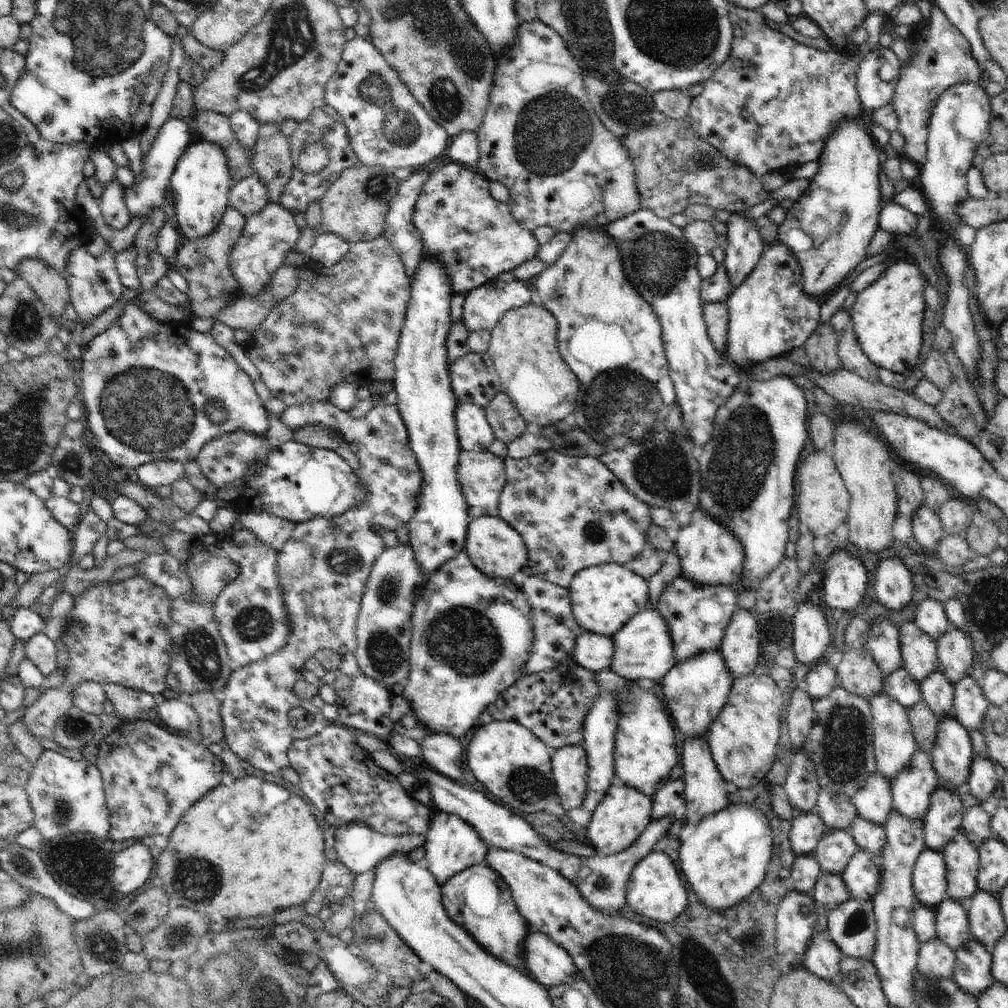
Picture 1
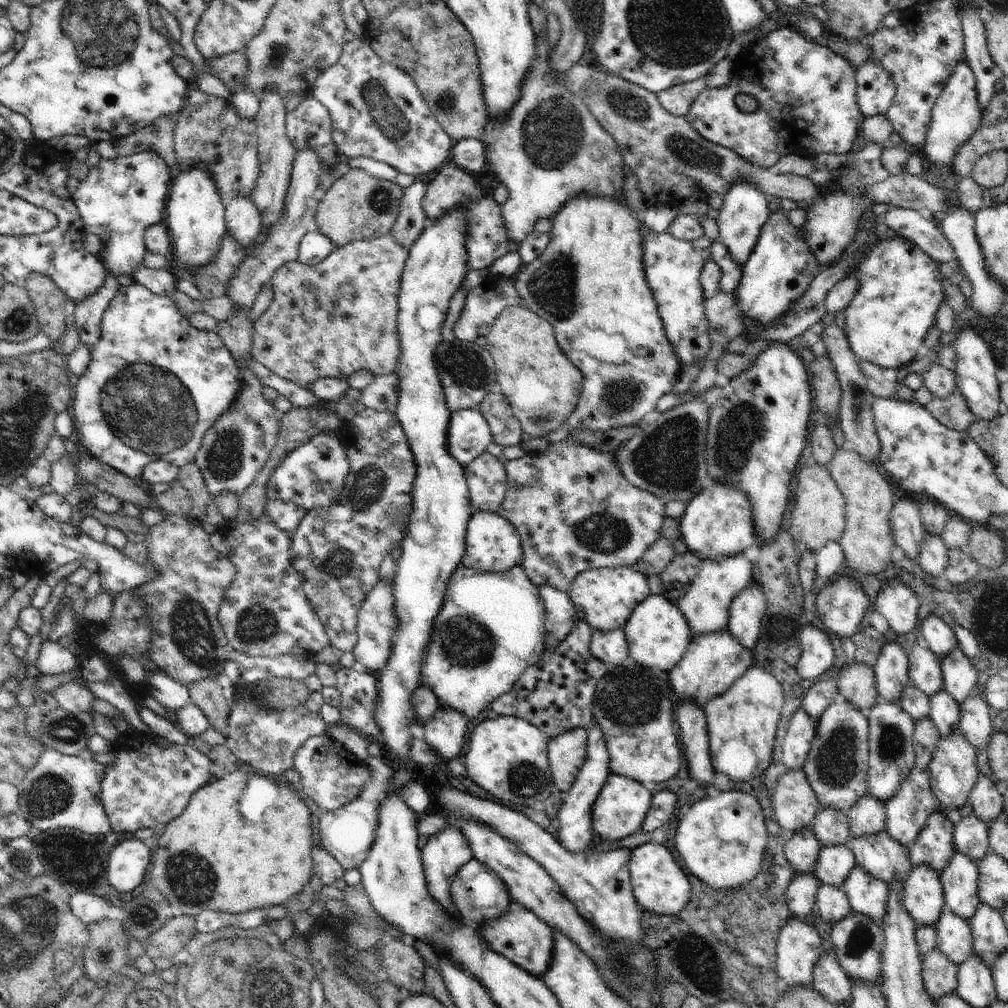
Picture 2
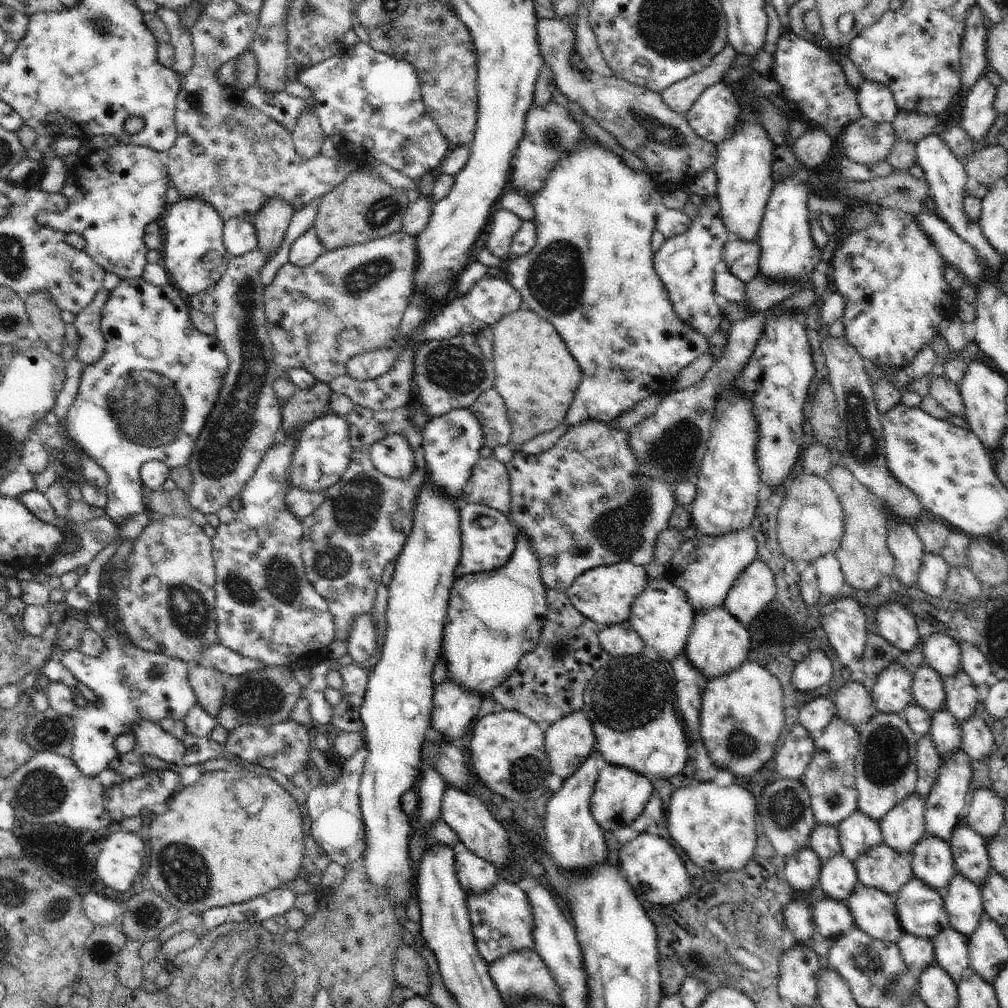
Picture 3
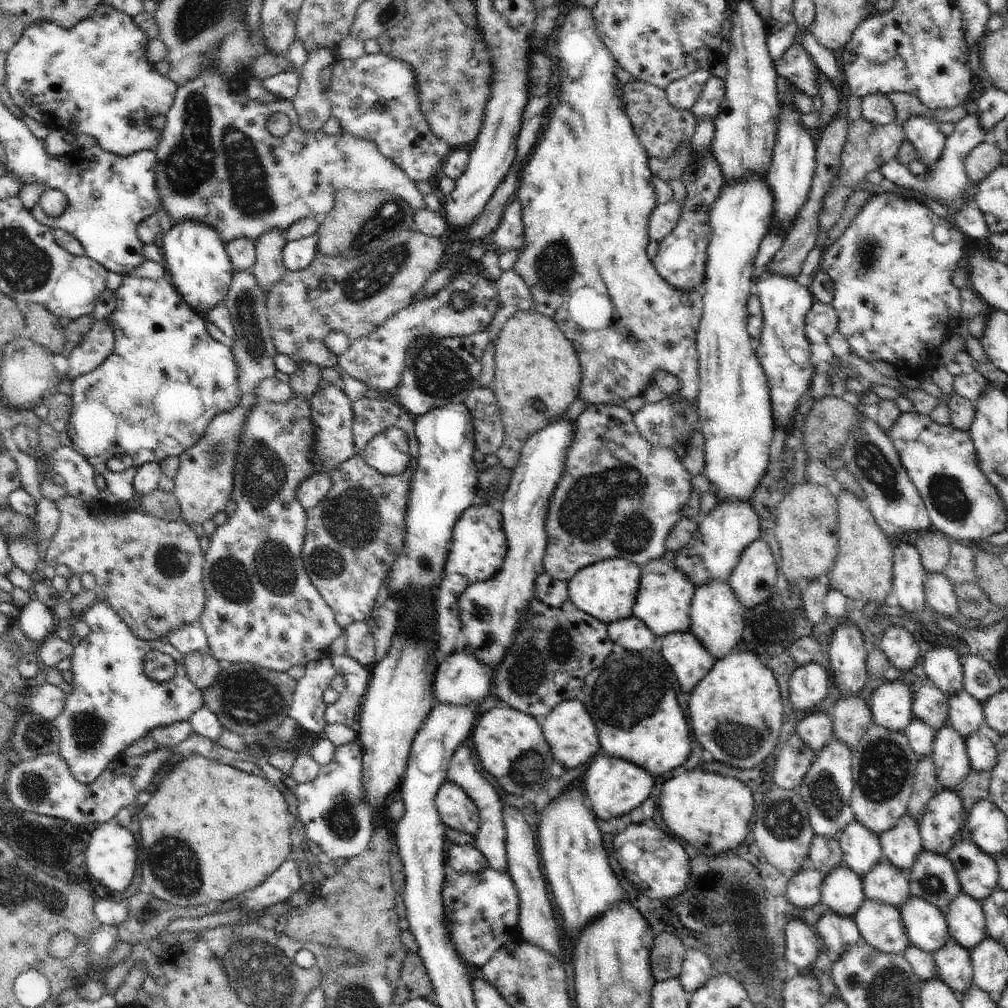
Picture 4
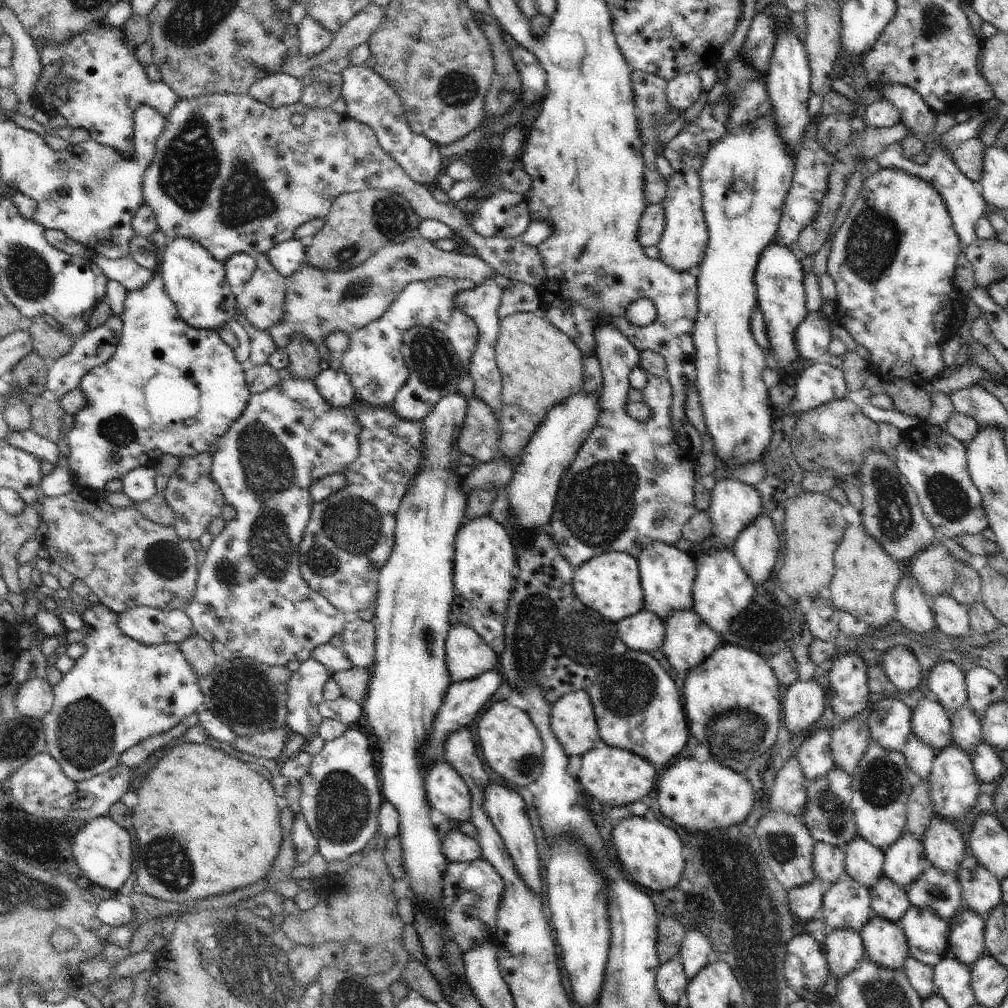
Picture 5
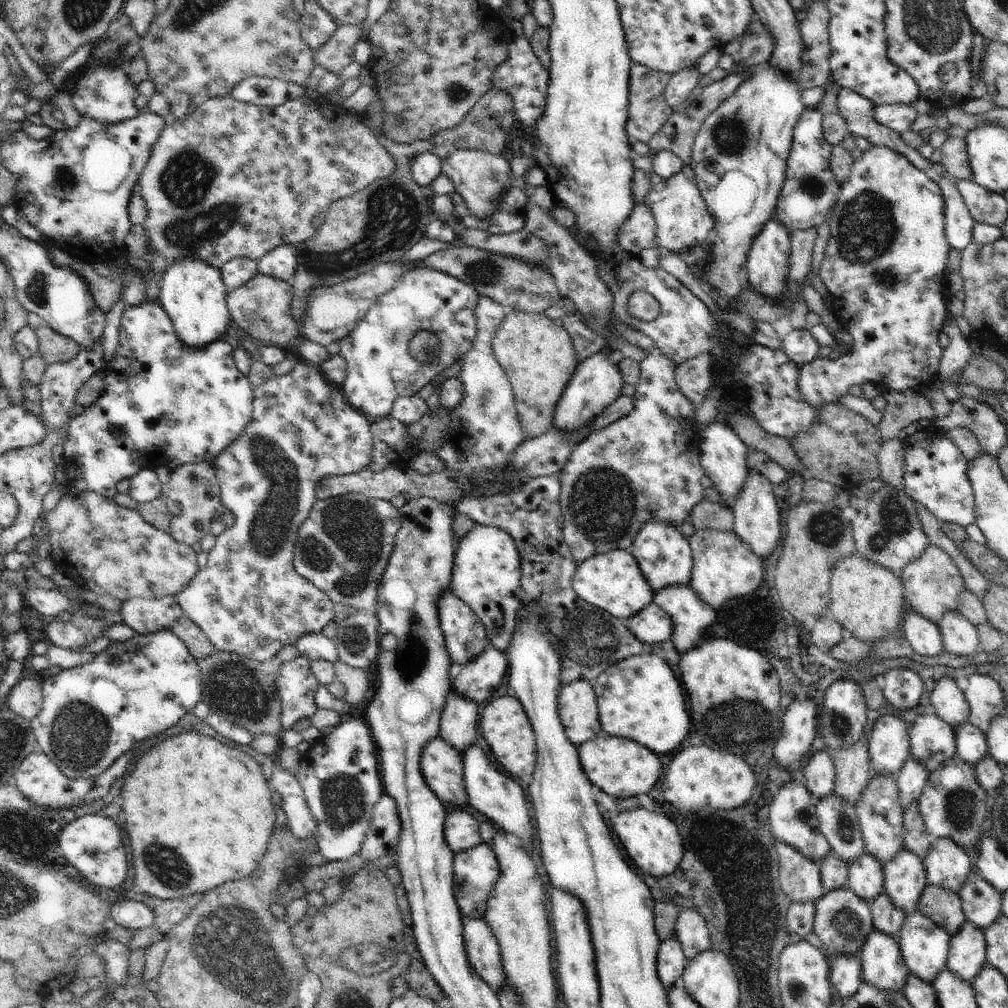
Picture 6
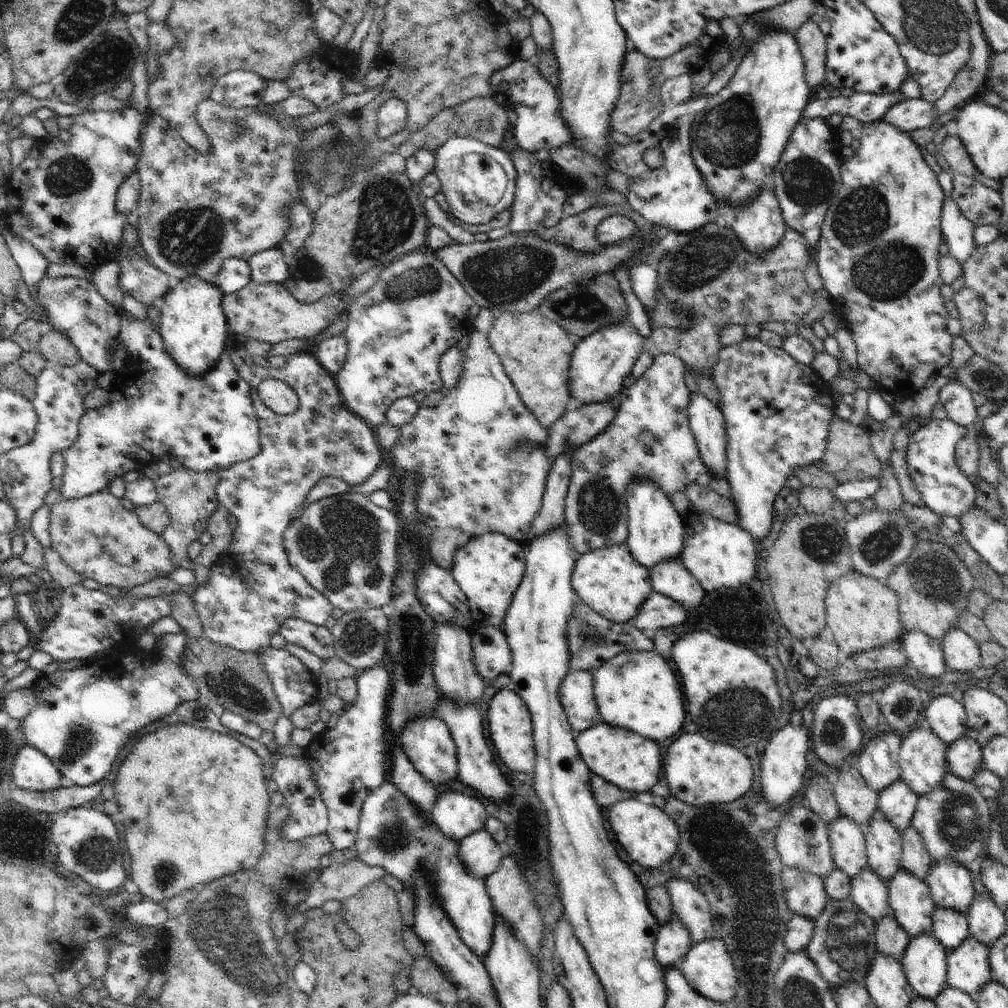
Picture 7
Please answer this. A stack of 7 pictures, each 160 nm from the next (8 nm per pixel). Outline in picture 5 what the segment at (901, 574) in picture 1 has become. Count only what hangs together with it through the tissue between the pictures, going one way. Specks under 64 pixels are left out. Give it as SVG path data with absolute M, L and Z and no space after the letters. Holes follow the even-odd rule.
M895 645L882 654L880 664L886 676L900 692L915 690L920 684L920 663L903 645Z

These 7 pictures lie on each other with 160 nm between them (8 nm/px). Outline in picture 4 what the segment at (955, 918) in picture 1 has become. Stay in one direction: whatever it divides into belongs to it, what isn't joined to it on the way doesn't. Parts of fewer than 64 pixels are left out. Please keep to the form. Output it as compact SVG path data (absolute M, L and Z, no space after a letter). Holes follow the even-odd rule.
M948 938L944 948L934 953L938 980L942 980L959 997L968 992L973 984L973 967L969 951Z

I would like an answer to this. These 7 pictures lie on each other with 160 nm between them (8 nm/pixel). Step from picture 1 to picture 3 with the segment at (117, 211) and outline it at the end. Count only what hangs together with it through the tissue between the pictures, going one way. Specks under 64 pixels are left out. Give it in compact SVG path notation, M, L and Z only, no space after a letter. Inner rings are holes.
M100 288L92 303L74 320L73 326L80 340L76 357L86 365L93 364L104 353L106 342L100 329L101 313L109 297L110 292Z

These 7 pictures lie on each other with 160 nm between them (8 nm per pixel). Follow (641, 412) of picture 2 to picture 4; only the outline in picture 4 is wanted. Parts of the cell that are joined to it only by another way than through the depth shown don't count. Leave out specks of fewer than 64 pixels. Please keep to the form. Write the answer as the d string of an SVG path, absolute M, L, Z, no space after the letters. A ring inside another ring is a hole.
M569 5L568 10L561 18L560 26L556 26L548 37L542 37L541 35L535 35L530 38L530 44L540 44L548 48L548 52L541 52L530 45L530 48L534 52L540 54L546 54L554 65L556 60L560 64L560 70L562 70L562 96L560 96L560 106L556 108L556 112L550 116L550 122L548 122L548 128L542 136L542 142L536 146L534 154L528 158L528 164L524 166L522 170L521 186L516 193L516 197L522 202L523 209L523 226L525 231L526 248L517 256L517 260L512 266L511 270L514 270L524 282L526 286L530 288L530 294L532 294L532 310L536 313L550 318L560 331L573 343L576 355L578 356L581 368L582 368L582 381L580 384L579 396L584 401L584 406L593 406L594 404L607 404L613 403L618 406L623 406L626 400L635 398L639 395L644 395L646 388L654 382L652 376L656 370L664 370L664 372L670 372L670 374L676 376L680 380L680 390L676 394L672 394L670 398L674 398L676 402L678 400L686 400L686 402L696 402L699 390L699 378L698 378L698 352L696 350L696 330L698 330L698 322L702 317L702 298L703 294L701 290L694 290L694 292L682 292L682 290L676 290L672 284L668 284L654 267L653 260L647 258L646 248L650 244L651 240L648 238L648 220L652 210L656 208L656 192L654 192L654 184L652 184L652 172L649 168L649 157L646 154L646 150L642 147L636 132L634 132L634 126L632 126L632 120L630 116L626 114L624 110L624 102L622 98L616 94L618 90L618 84L620 80L616 78L614 70L618 66L616 58L612 56L612 52L604 46L604 42L598 36L598 30L596 30L596 20L592 16L592 9L585 8L584 6Z

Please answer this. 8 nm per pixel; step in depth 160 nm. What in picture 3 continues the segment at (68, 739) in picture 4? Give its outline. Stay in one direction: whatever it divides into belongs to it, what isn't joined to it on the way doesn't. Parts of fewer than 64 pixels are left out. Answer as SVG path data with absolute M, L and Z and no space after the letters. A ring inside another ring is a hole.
M108 625L105 628L104 651L99 658L92 658L80 651L62 653L56 661L62 663L74 677L82 683L83 689L92 690L94 695L86 708L74 708L72 724L74 724L74 738L72 738L72 760L84 776L99 776L108 767L108 764L117 756L114 742L131 730L136 722L148 720L158 724L164 718L184 721L188 712L198 704L196 694L190 687L188 676L191 664L182 662L180 658L172 658L166 654L159 654L142 650L133 644L119 626Z

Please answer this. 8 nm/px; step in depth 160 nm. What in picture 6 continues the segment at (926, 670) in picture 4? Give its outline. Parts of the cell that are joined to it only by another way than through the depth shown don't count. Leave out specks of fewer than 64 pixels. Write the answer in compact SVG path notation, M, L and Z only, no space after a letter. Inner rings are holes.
M940 678L930 696L932 710L955 729L967 721L970 707L965 694L952 678Z

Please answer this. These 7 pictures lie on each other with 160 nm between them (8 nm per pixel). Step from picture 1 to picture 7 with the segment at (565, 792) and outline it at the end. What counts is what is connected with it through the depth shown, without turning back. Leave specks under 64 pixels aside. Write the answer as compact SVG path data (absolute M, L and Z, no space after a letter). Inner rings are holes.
M569 671L559 686L559 699L571 727L581 733L603 722L593 695L594 671Z

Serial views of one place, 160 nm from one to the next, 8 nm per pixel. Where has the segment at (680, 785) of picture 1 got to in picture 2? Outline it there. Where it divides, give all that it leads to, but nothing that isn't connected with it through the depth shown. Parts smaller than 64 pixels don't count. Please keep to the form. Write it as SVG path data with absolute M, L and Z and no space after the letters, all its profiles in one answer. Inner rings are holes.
M662 789L653 794L650 808L639 830L640 834L652 833L661 827L665 828L676 810L676 802L678 796L672 790Z

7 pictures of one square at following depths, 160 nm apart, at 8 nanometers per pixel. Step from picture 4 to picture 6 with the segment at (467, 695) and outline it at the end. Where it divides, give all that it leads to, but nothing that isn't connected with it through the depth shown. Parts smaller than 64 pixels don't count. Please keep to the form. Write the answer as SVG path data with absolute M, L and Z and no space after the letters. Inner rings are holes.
M452 591L442 595L439 611L440 628L451 664L465 667L490 646L484 624Z

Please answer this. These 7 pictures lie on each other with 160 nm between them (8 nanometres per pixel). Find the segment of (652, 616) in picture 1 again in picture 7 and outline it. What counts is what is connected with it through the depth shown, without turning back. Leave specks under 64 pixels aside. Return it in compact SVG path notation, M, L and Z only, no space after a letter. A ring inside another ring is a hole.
M639 470L627 488L629 535L625 542L631 555L646 568L653 569L672 559L680 559L684 550L684 521L674 509L672 501L661 491L659 485L646 481Z

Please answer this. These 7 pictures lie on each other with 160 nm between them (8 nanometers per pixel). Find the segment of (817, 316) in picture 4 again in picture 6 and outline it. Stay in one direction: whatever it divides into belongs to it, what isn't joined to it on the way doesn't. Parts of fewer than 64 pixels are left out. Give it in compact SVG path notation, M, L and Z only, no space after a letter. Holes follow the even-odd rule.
M810 327L793 329L784 338L784 352L799 366L812 362L818 357L821 344L810 332Z

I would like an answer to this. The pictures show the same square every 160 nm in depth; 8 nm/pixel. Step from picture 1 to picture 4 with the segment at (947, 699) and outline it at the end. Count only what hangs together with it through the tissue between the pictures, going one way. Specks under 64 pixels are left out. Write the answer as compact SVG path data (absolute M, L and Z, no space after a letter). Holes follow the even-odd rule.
M948 723L944 724L935 735L932 756L934 760L934 770L936 770L936 778L938 778L939 785L941 786L940 790L958 791L960 789L960 783L971 771L971 764L964 738Z

